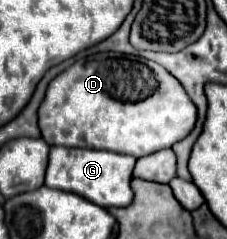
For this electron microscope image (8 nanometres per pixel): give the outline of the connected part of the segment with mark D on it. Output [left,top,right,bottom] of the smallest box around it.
[39,52,197,158]

